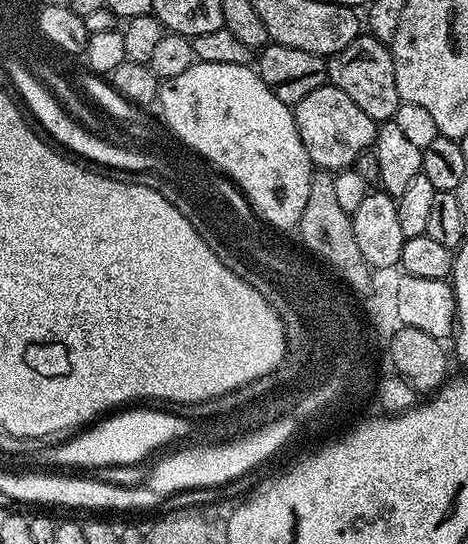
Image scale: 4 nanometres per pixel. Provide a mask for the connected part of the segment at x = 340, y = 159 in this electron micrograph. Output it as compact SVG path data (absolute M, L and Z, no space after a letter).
M323 84L318 90L306 94L302 102L295 104L294 115L298 134L302 138L302 146L306 146L306 154L310 154L312 163L317 169L327 170L333 174L351 169L356 159L376 143L377 121L372 120L370 114L366 114L349 96L342 94L342 90L338 90L332 84Z

